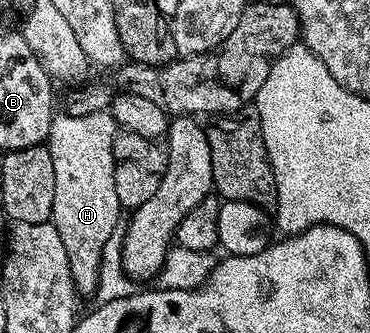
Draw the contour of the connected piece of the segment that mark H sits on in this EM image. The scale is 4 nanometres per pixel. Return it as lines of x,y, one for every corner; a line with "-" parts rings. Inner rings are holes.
107,110
94,112
88,116
60,112
52,119
52,128
46,143
50,156
54,156
54,208
51,223
56,227
58,236
62,236
62,244
70,260
70,276
76,285
77,295
80,296
95,295
99,291
100,268
110,246
108,241
111,240
112,233
120,222
120,214
122,215
118,191
114,188
117,160
112,151
112,139
117,133
116,118

